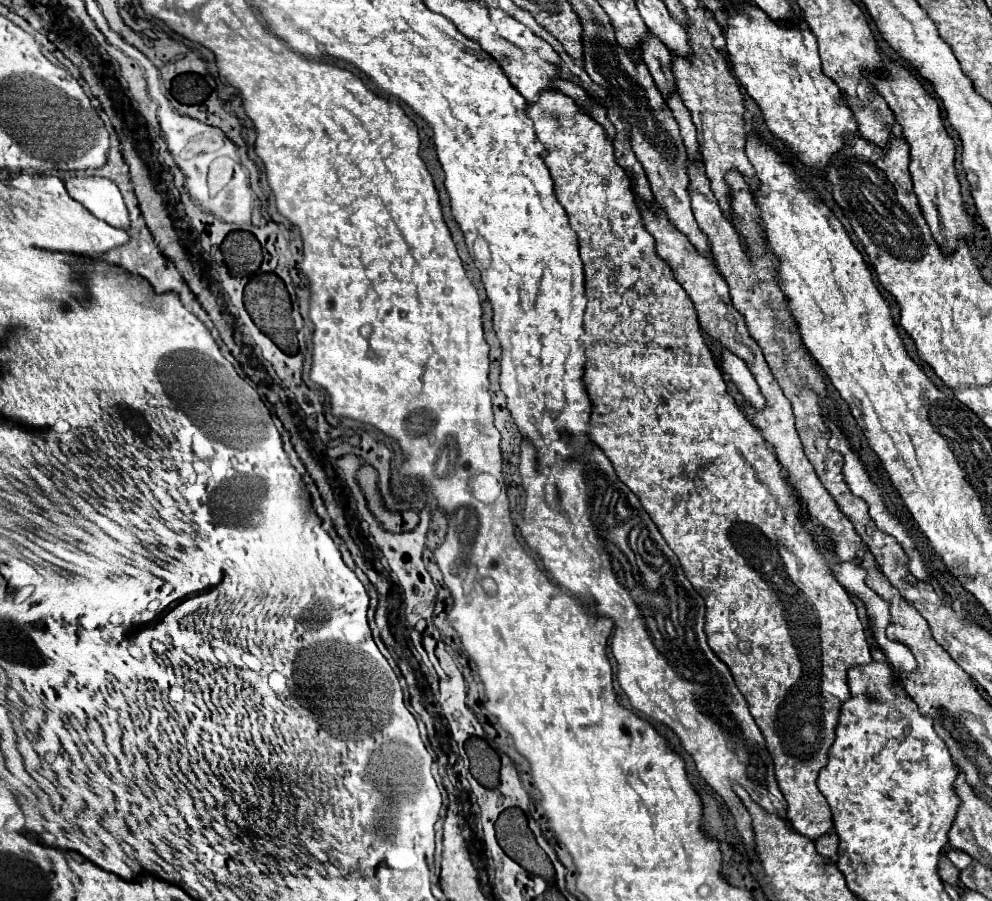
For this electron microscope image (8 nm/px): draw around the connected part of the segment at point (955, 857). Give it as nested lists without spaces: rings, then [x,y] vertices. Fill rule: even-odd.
[[[950,850],[946,856],[948,856],[948,858],[950,858],[950,862],[952,862],[956,868],[960,868],[960,870],[964,870],[964,868],[968,868],[968,866],[972,866],[972,864],[974,864],[974,858],[972,858],[972,856],[968,856],[966,852]]]

